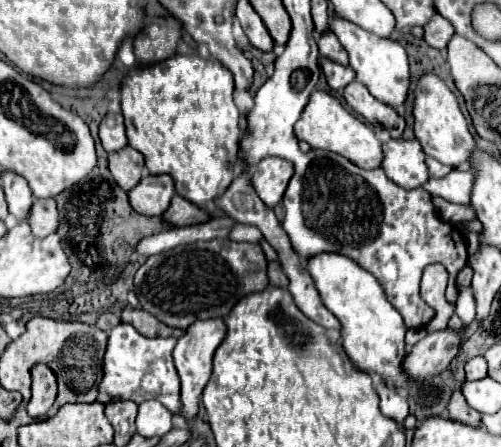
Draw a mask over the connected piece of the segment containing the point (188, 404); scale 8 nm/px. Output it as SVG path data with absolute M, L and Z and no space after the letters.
M214 318L214 320L196 320L182 338L178 338L178 344L174 348L174 364L178 370L178 376L182 380L182 410L180 416L190 420L196 412L198 412L198 402L200 402L200 394L206 386L206 382L210 380L212 374L212 356L216 352L216 348L222 344L222 340L226 338L226 324L222 318Z

